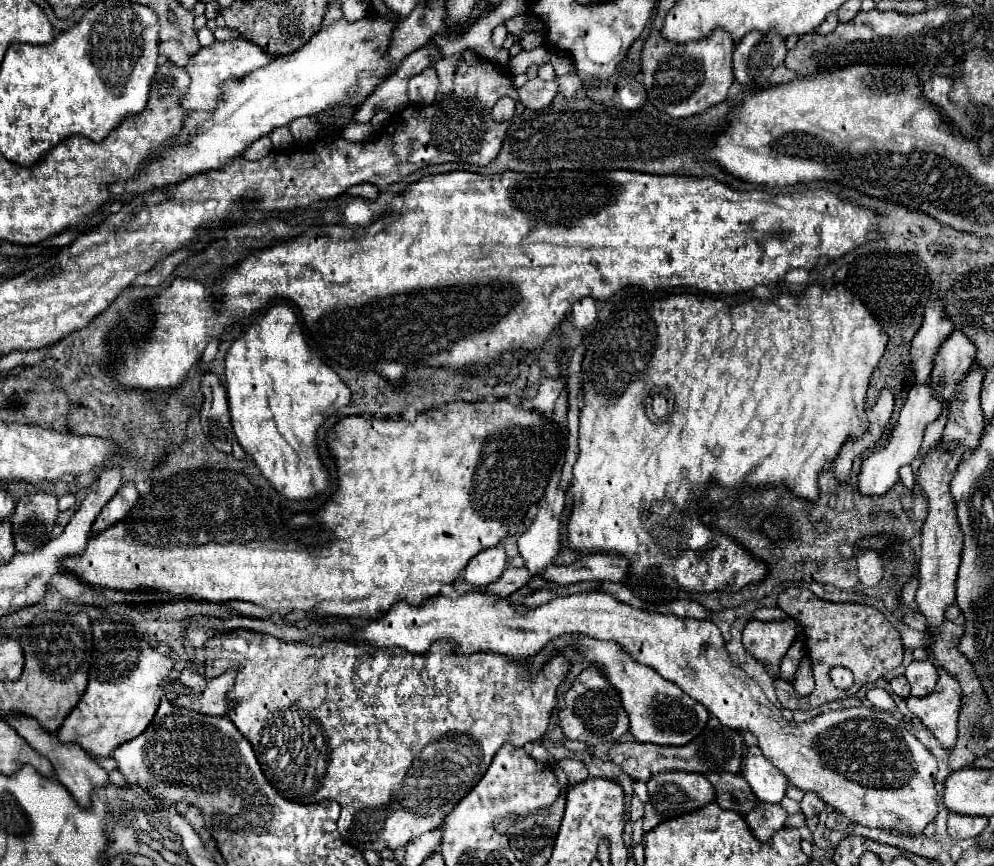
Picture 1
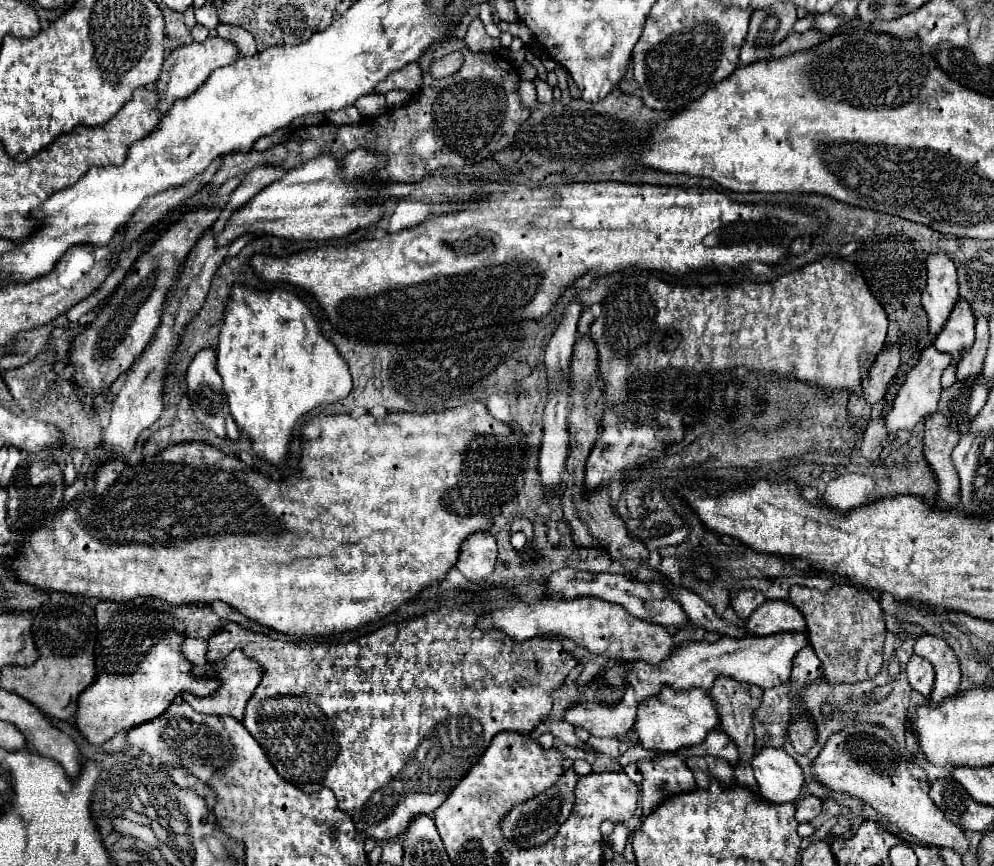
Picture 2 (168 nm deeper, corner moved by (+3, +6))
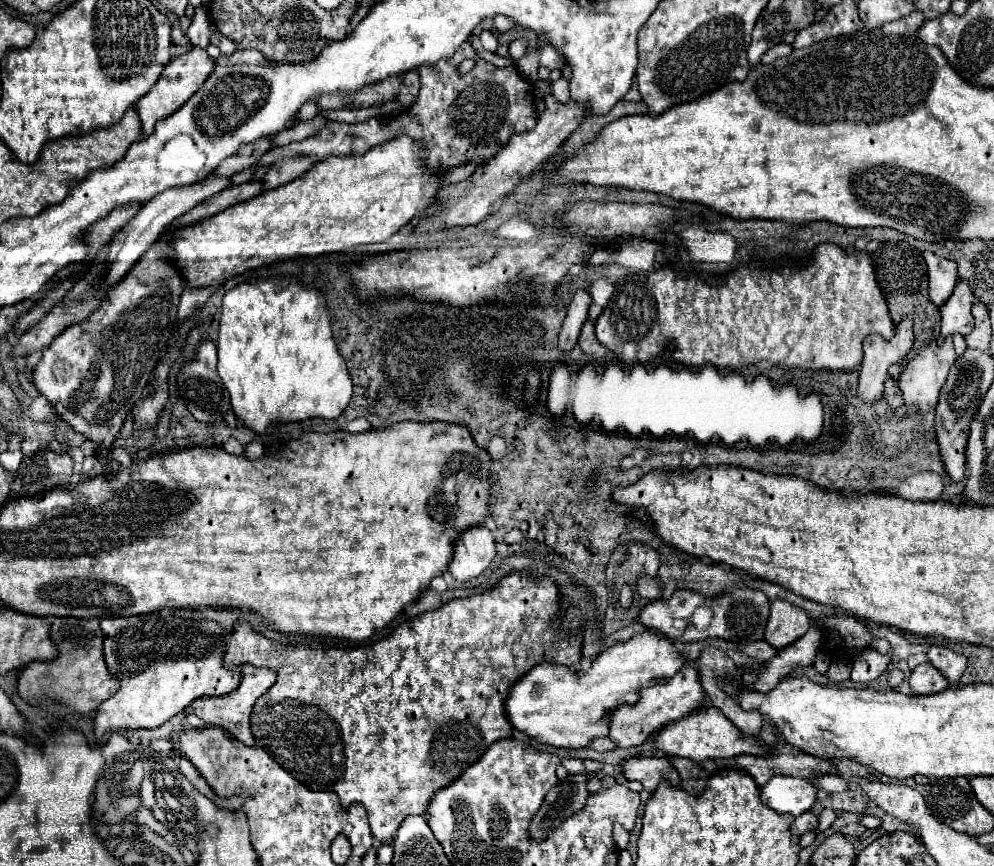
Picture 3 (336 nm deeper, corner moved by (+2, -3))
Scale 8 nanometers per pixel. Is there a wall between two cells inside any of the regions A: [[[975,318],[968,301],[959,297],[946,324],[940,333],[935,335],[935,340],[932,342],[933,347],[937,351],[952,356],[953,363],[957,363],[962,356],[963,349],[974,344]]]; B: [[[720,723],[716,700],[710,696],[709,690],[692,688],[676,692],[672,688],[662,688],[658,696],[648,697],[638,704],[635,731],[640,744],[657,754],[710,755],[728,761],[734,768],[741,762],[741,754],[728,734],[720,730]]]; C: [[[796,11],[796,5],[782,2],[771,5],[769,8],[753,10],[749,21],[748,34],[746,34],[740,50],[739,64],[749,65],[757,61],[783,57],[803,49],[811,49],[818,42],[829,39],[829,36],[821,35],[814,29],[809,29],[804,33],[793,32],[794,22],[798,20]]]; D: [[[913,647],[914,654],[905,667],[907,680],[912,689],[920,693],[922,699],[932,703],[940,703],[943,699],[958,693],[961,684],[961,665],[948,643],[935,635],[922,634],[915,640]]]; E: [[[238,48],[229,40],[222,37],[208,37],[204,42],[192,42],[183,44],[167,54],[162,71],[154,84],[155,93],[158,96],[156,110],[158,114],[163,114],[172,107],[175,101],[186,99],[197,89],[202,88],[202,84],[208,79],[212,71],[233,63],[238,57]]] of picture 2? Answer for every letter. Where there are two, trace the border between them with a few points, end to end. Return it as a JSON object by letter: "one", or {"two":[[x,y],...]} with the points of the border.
{"A":"one","B":{"two":[[719,729],[712,730],[702,742],[693,746],[682,747],[676,751]]},"C":{"two":[[792,32],[770,50],[772,57]]},"D":{"two":[[914,654],[924,657],[933,667],[934,682],[926,699]]},"E":"one"}

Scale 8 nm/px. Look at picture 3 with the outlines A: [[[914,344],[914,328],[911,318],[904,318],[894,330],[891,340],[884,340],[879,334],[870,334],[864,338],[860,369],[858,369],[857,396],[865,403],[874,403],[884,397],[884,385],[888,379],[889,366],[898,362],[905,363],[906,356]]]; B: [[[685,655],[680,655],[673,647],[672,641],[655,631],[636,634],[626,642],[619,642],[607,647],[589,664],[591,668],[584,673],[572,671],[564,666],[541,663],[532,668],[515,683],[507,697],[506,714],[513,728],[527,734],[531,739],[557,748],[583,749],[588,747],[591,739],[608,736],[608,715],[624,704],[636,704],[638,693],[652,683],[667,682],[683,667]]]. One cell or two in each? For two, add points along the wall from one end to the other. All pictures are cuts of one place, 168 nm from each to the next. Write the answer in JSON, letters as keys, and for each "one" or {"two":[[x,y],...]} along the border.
{"A":"one","B":"one"}

